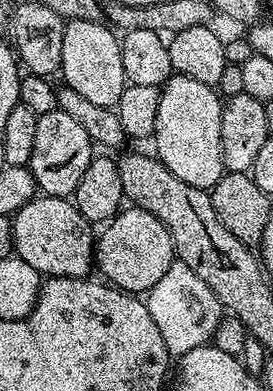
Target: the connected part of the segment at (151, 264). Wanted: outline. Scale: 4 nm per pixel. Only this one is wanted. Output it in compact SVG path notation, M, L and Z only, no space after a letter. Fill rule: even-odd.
M139 206L120 209L119 213L102 227L103 235L97 238L97 249L93 259L97 270L110 285L128 291L136 296L153 288L165 272L169 272L171 263L176 261L173 240L157 220L149 212L145 212Z

